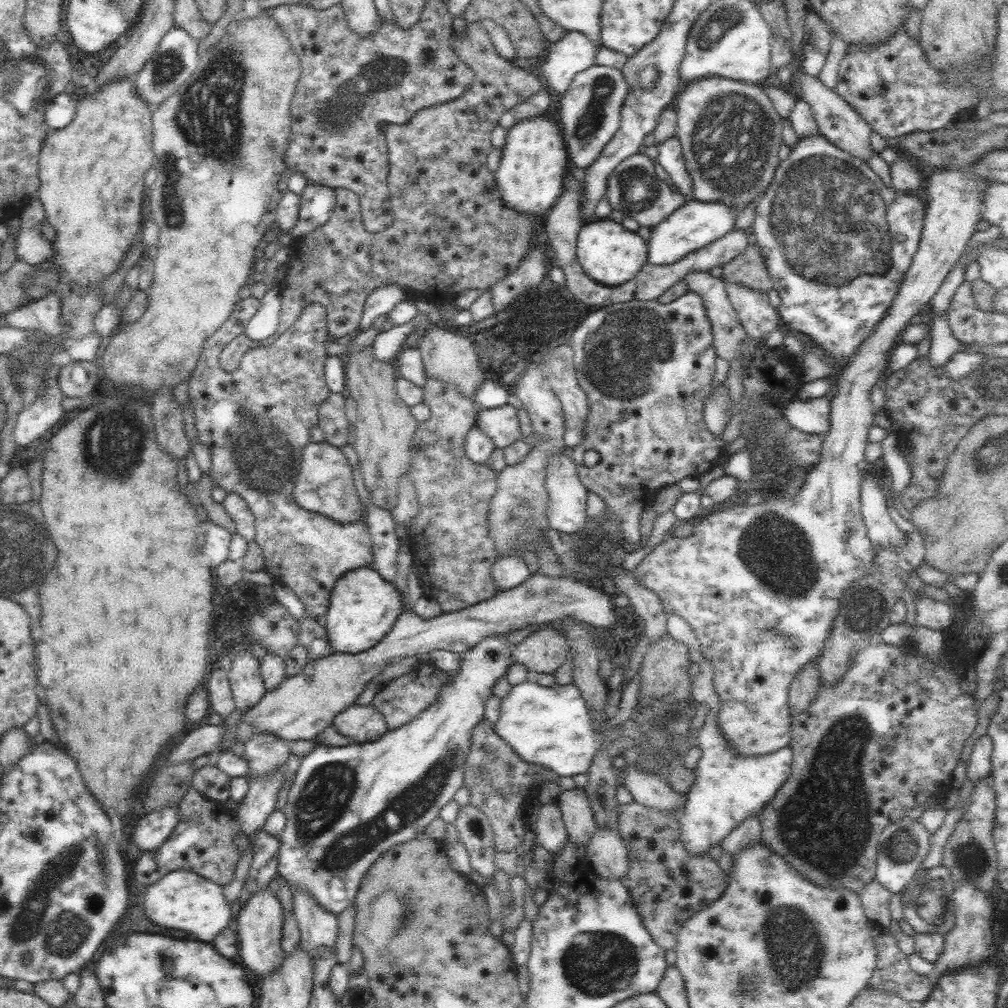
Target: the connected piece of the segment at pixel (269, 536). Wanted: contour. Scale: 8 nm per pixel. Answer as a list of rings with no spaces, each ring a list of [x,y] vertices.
[[[252,295],[245,299],[239,298],[238,302],[235,304],[234,310],[232,310],[232,314],[225,320],[225,323],[217,330],[217,332],[214,332],[214,334],[212,334],[212,336],[206,340],[196,369],[191,373],[191,376],[187,381],[189,385],[189,402],[191,402],[192,406],[194,407],[198,438],[200,442],[204,444],[204,446],[208,446],[208,448],[211,450],[212,473],[210,478],[212,479],[213,484],[215,484],[216,487],[223,489],[227,494],[240,494],[240,496],[246,500],[246,504],[248,504],[250,510],[252,510],[252,514],[255,516],[255,541],[263,552],[263,556],[265,558],[265,570],[270,572],[270,574],[273,574],[277,582],[286,584],[288,588],[294,591],[294,594],[296,594],[296,596],[300,599],[300,602],[302,602],[302,604],[305,606],[306,617],[314,617],[317,620],[323,620],[324,616],[327,614],[327,610],[330,604],[330,595],[332,594],[332,589],[334,588],[336,581],[348,571],[352,571],[361,566],[370,566],[372,559],[374,559],[374,556],[372,556],[372,538],[370,538],[370,534],[368,534],[368,526],[365,519],[354,523],[342,524],[320,513],[304,510],[304,508],[302,508],[295,501],[293,495],[293,489],[295,488],[297,477],[300,472],[300,464],[302,464],[303,450],[307,444],[310,444],[311,442],[310,434],[312,434],[312,428],[318,425],[318,412],[330,394],[330,389],[325,382],[324,373],[324,366],[327,358],[325,343],[329,338],[328,318],[323,309],[318,310],[318,308],[316,308],[316,304],[310,304],[310,308],[302,310],[300,314],[300,320],[304,320],[304,318],[308,320],[308,324],[304,324],[304,334],[308,336],[308,342],[304,342],[304,345],[298,344],[298,346],[296,346],[296,344],[292,344],[292,338],[294,339],[297,337],[287,337],[287,332],[285,332],[278,338],[278,340],[275,340],[272,345],[267,347],[262,346],[259,348],[259,350],[256,350],[250,355],[245,356],[241,361],[241,366],[237,370],[234,370],[234,372],[225,372],[221,368],[219,362],[221,351],[231,342],[232,339],[235,339],[241,333],[244,333],[245,326],[248,324],[248,322],[250,322],[250,319],[252,316],[254,316],[258,308],[258,298],[255,298]]]

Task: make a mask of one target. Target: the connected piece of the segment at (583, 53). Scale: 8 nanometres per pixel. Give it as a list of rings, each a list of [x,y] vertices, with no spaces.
[[[567,31],[562,40],[549,43],[546,57],[538,62],[540,80],[562,97],[576,73],[594,65],[598,49],[584,32]]]

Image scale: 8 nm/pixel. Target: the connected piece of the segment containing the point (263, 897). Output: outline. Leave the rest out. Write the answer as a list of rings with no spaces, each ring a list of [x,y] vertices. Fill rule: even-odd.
[[[270,888],[252,893],[244,905],[237,905],[235,909],[234,927],[239,940],[238,956],[246,964],[246,968],[253,970],[256,976],[266,977],[268,973],[278,969],[284,961],[285,953],[281,948],[284,917],[280,898]]]

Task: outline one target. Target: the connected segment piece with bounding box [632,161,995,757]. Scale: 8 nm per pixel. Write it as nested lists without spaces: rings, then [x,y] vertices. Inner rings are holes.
[[[976,161],[962,167],[962,165],[945,167],[945,170],[935,171],[932,175],[927,178],[928,185],[926,186],[926,194],[928,198],[926,203],[928,207],[924,216],[924,226],[922,228],[922,234],[916,254],[912,258],[910,268],[904,276],[904,282],[900,284],[898,288],[898,294],[892,302],[892,306],[888,308],[888,314],[880,320],[880,324],[874,328],[875,332],[860,346],[858,352],[850,358],[850,360],[842,367],[842,375],[838,379],[836,387],[833,388],[833,396],[831,400],[831,414],[830,414],[830,430],[822,442],[822,450],[820,452],[820,460],[818,464],[815,464],[813,470],[810,471],[805,477],[805,482],[802,488],[798,491],[795,496],[786,498],[783,496],[776,496],[774,494],[766,495],[764,502],[754,506],[745,504],[735,505],[724,510],[724,512],[706,512],[706,517],[694,528],[694,532],[688,536],[688,538],[680,538],[671,536],[660,544],[656,545],[654,549],[647,554],[638,566],[632,571],[634,577],[644,585],[644,587],[656,592],[656,595],[660,597],[662,604],[666,606],[666,610],[670,610],[671,614],[676,614],[681,618],[684,618],[688,625],[692,627],[692,631],[696,633],[696,637],[700,641],[700,650],[702,650],[703,658],[708,659],[708,663],[712,663],[714,667],[714,687],[716,687],[716,694],[720,696],[720,700],[716,702],[720,703],[720,712],[718,712],[718,721],[720,721],[720,727],[722,727],[726,739],[728,739],[728,745],[732,745],[736,751],[744,753],[746,756],[760,756],[776,751],[776,749],[784,749],[790,747],[790,741],[792,740],[792,728],[789,708],[789,686],[792,679],[796,677],[796,673],[806,663],[814,660],[817,661],[820,657],[820,653],[824,651],[824,645],[826,645],[826,639],[828,639],[829,631],[832,627],[834,617],[838,615],[838,609],[840,609],[840,599],[842,599],[842,591],[848,588],[848,585],[852,581],[864,575],[870,573],[870,568],[874,565],[874,557],[876,557],[876,550],[871,540],[868,538],[866,525],[861,513],[861,484],[866,478],[866,474],[872,469],[872,464],[864,457],[866,445],[868,444],[868,433],[870,427],[875,424],[876,409],[872,405],[870,399],[872,393],[872,387],[876,385],[877,381],[882,377],[886,376],[887,365],[889,364],[889,351],[894,348],[897,343],[895,342],[901,332],[906,329],[910,324],[910,319],[918,314],[923,306],[926,306],[936,294],[936,291],[940,289],[944,279],[948,272],[954,268],[954,265],[960,256],[963,254],[967,243],[971,236],[976,232],[976,223],[982,220],[982,194],[986,192],[986,188],[990,188],[990,184],[995,182],[990,179],[982,180],[982,177],[976,173]]]

